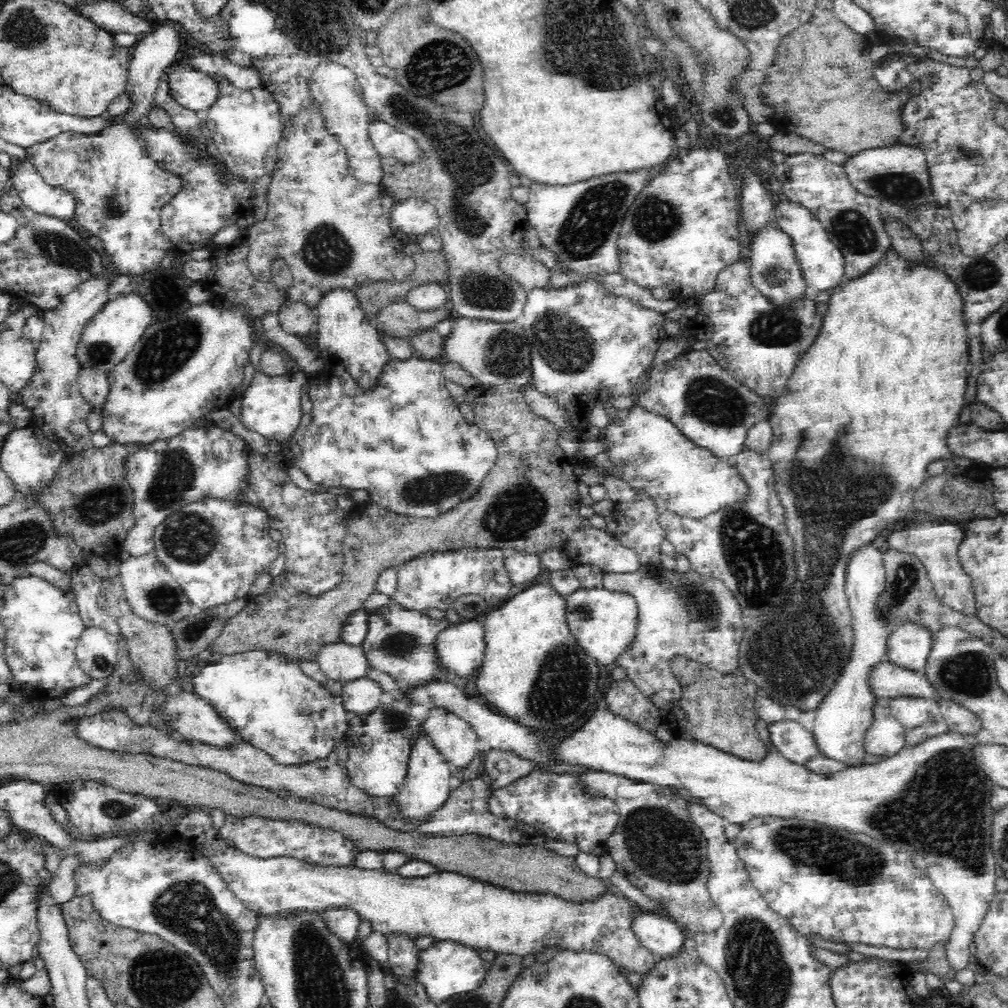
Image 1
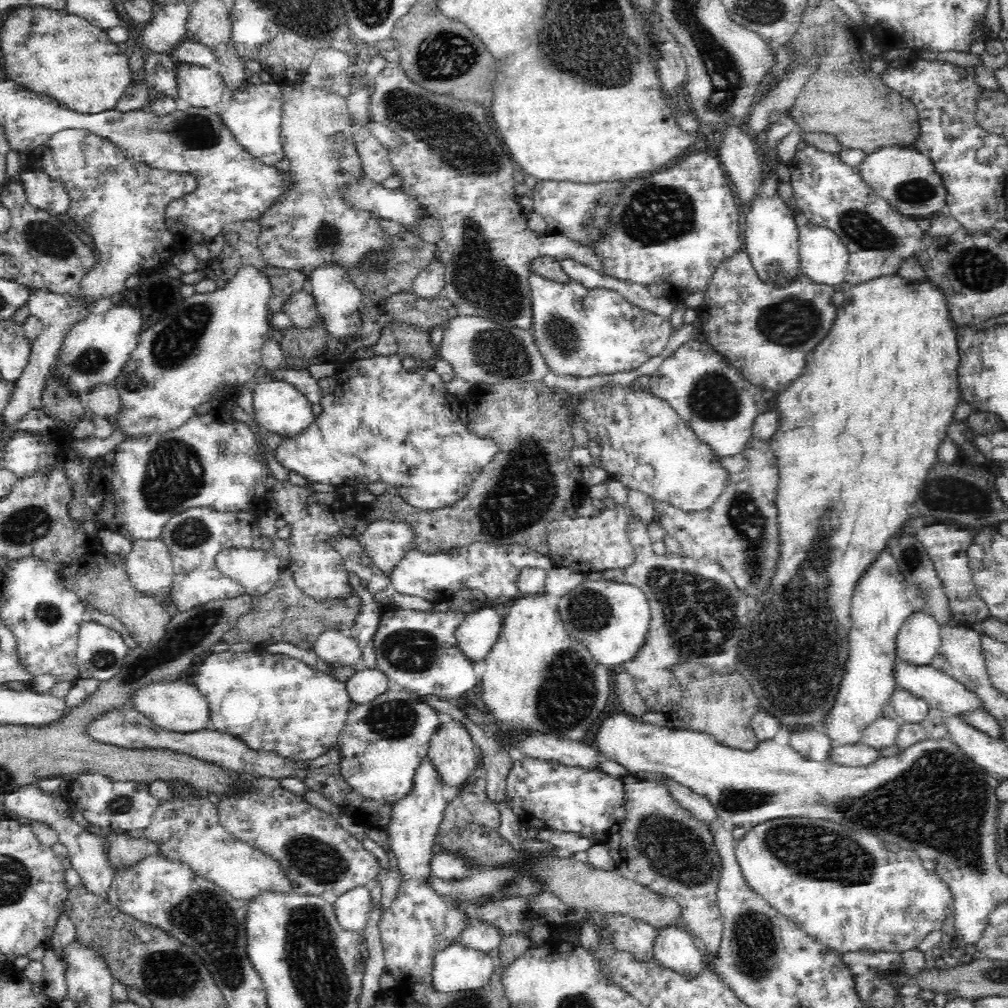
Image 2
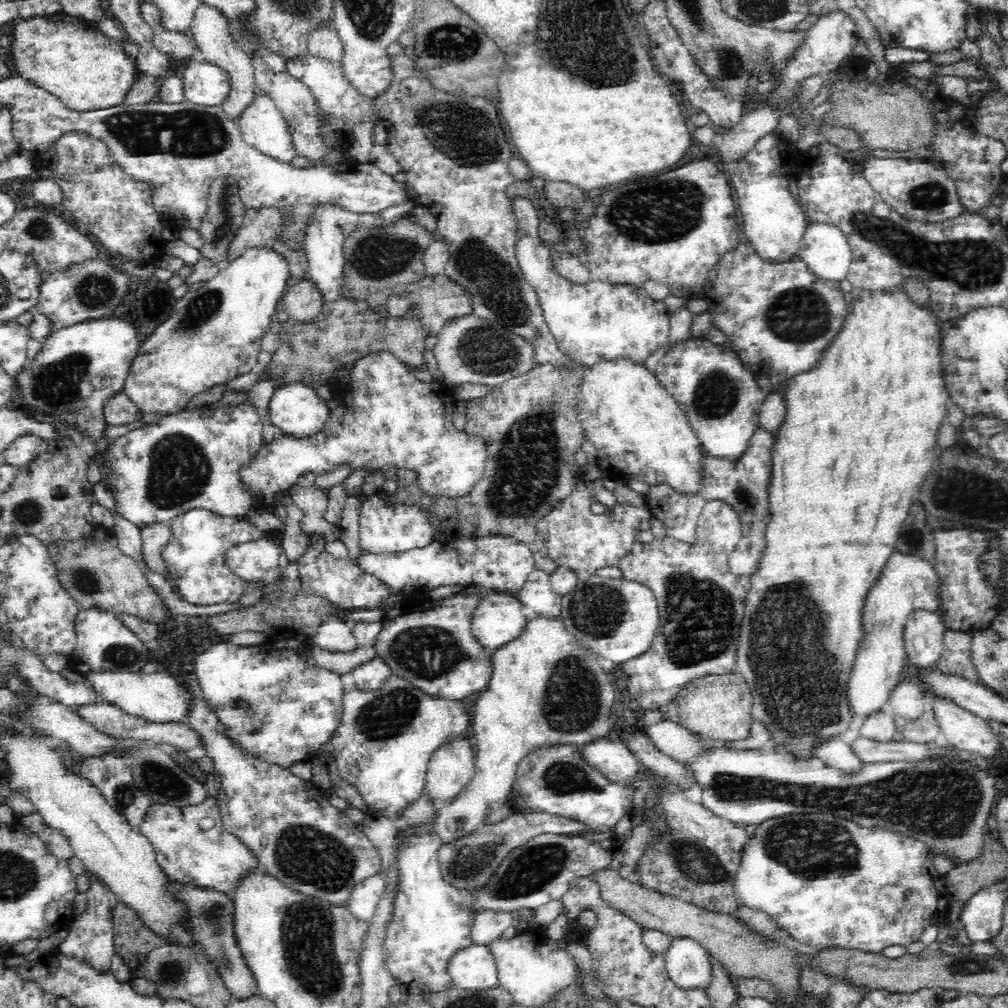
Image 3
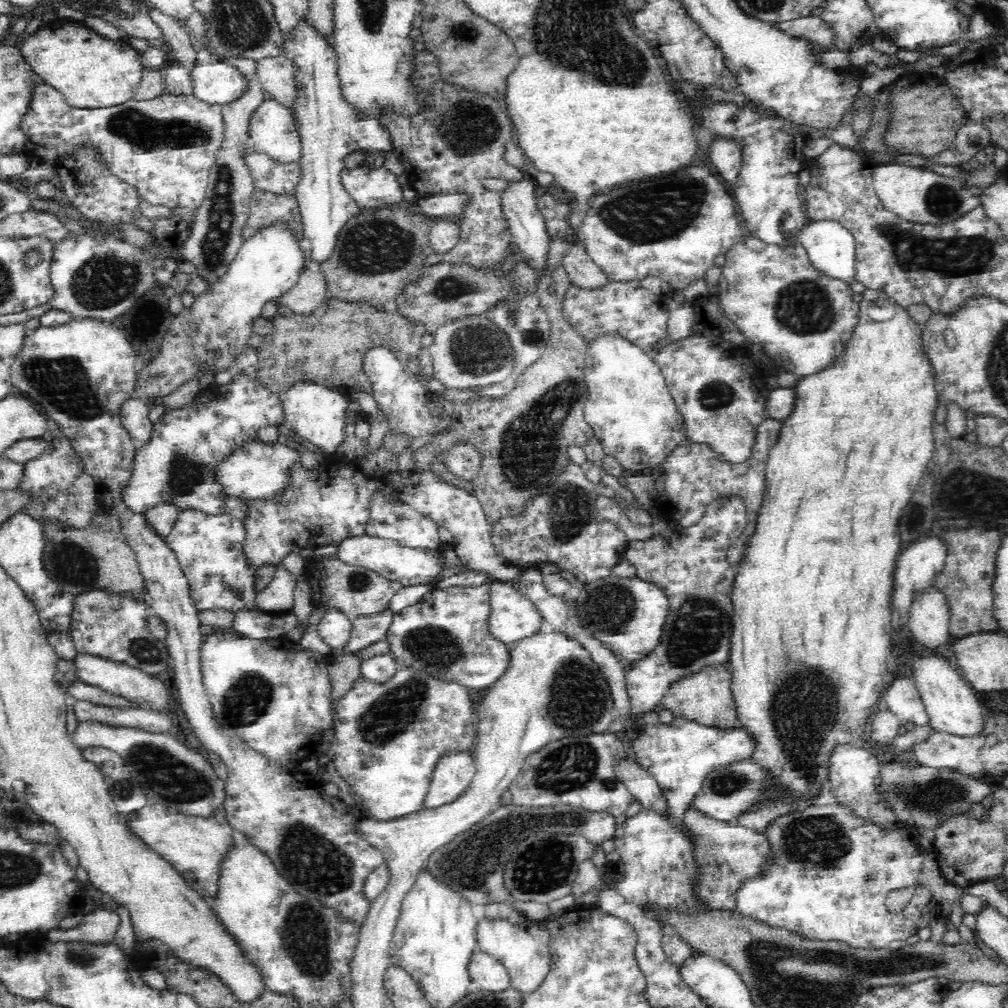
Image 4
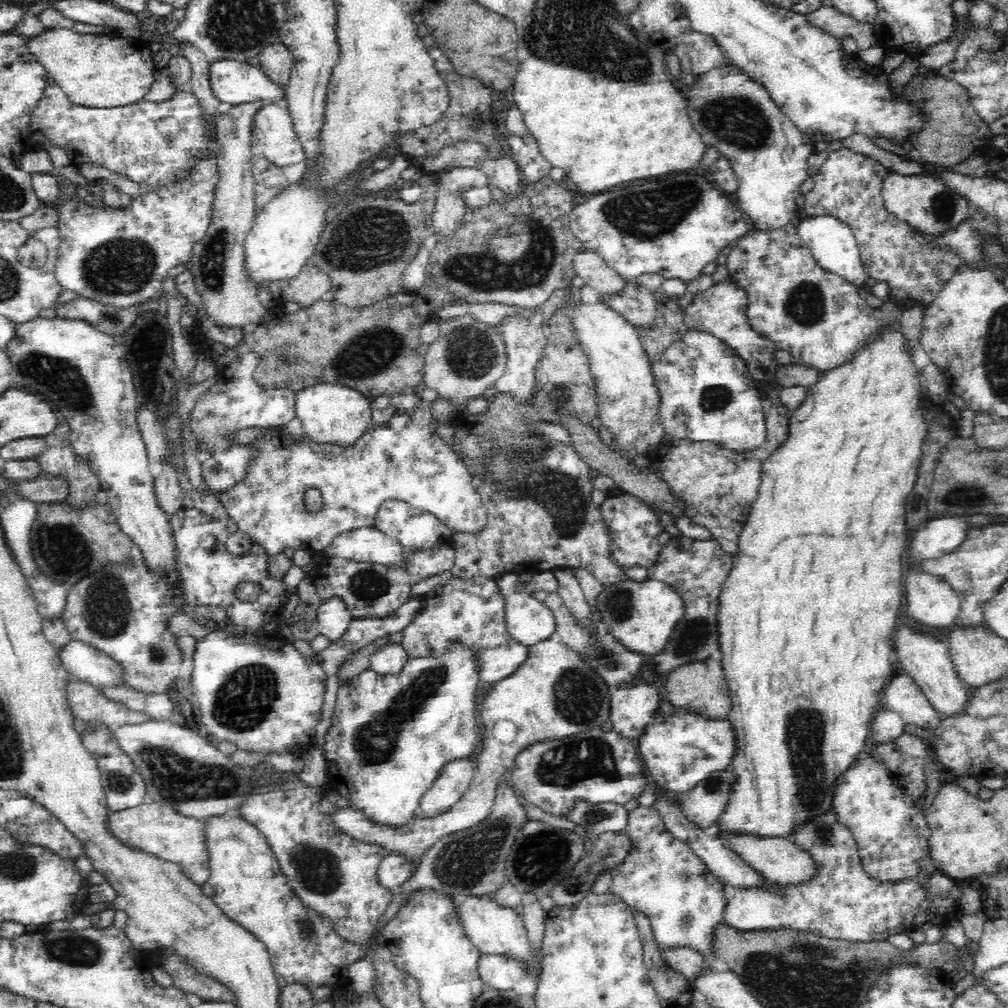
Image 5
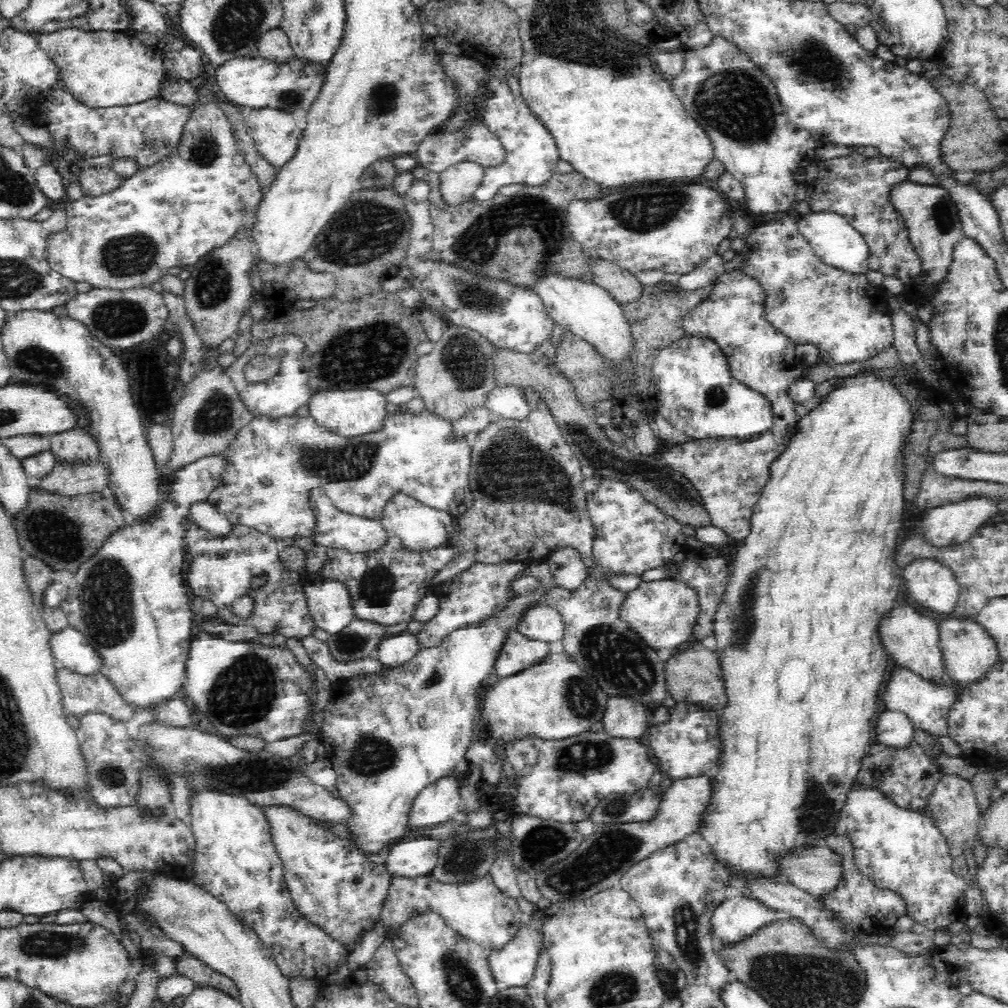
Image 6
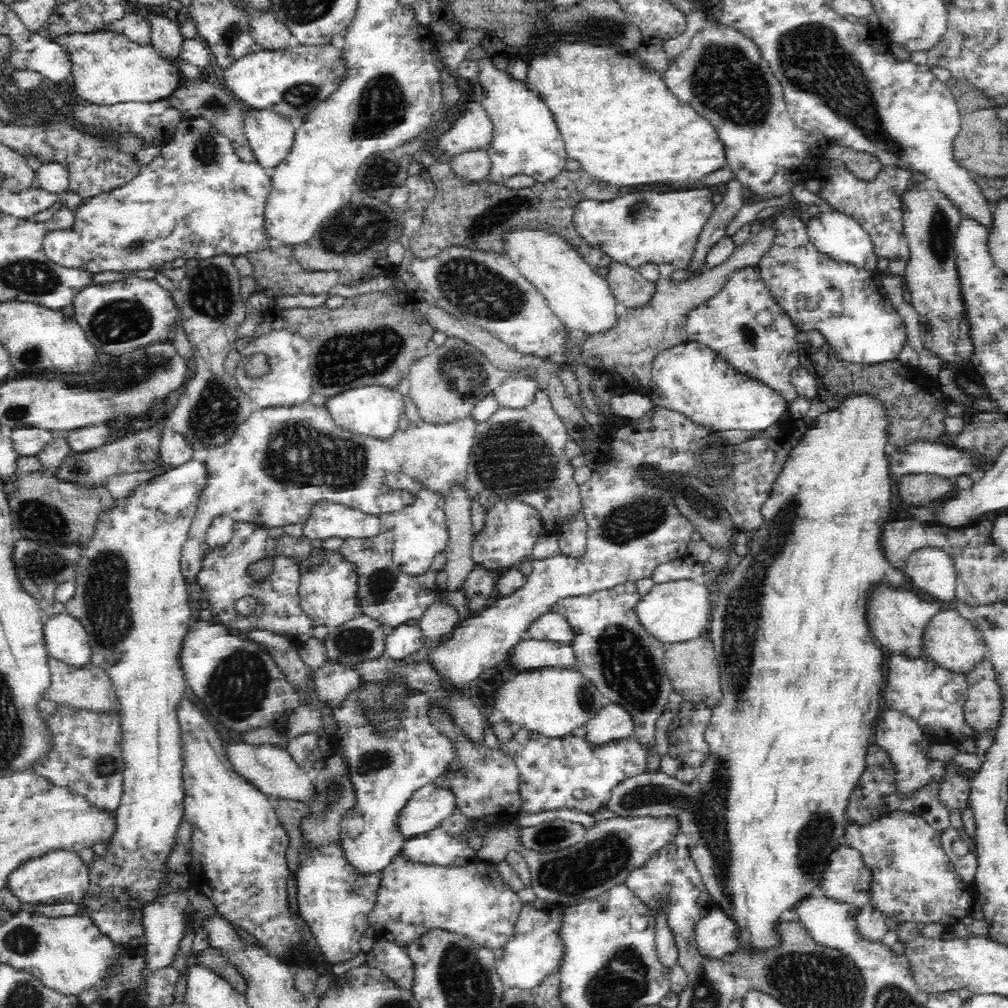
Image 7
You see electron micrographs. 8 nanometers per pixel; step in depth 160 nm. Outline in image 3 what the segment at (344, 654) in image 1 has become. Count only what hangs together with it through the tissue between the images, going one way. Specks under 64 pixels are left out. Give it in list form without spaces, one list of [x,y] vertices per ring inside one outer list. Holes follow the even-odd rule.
[[[338,616],[328,617],[321,622],[312,644],[316,644],[332,652],[350,652],[357,646],[353,628],[357,622],[352,620],[342,621]]]

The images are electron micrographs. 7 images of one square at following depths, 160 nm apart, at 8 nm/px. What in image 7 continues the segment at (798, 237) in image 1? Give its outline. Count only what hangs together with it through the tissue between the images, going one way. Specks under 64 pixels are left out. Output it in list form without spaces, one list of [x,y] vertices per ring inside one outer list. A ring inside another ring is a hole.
[[[831,210],[821,211],[815,217],[805,217],[805,220],[807,235],[818,251],[830,255],[834,260],[854,263],[857,267],[875,272],[879,258],[876,255],[874,243],[871,236],[856,219],[850,217],[850,215]]]

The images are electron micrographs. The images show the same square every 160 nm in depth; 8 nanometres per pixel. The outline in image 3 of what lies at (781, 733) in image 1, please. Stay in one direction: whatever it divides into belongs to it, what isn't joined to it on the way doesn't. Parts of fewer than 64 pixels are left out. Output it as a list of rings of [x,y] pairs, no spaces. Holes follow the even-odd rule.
[[[839,738],[822,740],[816,746],[816,758],[828,767],[834,767],[843,774],[854,776],[862,770],[864,760],[852,749],[852,744],[847,745]]]

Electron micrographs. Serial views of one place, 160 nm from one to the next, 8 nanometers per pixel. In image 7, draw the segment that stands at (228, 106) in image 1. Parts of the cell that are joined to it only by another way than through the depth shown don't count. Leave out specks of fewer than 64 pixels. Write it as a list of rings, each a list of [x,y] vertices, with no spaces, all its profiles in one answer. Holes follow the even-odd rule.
[[[246,109],[244,132],[254,158],[264,168],[274,168],[290,152],[296,127],[273,110]]]

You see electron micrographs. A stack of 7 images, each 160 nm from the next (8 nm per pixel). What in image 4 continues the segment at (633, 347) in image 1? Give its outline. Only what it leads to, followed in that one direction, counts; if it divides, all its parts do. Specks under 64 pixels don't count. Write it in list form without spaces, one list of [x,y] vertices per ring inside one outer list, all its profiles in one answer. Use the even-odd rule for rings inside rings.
[[[523,178],[508,182],[508,186],[500,191],[501,209],[507,218],[508,229],[511,232],[511,238],[516,241],[516,245],[522,249],[522,257],[528,261],[534,269],[540,271],[540,276],[544,274],[546,268],[547,253],[549,247],[549,236],[547,233],[544,217],[538,212],[536,205],[536,194],[539,187],[535,180]],[[639,280],[610,281],[604,288],[596,289],[573,285],[564,298],[564,309],[570,317],[570,323],[584,333],[586,342],[604,331],[620,331],[620,335],[632,339],[644,351],[650,350],[667,333],[667,320],[672,307],[673,302],[668,295],[653,293],[642,286]]]

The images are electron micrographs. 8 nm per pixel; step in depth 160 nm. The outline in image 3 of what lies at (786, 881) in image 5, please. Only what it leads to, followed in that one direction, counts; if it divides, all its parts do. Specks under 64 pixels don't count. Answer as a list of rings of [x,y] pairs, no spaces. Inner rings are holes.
[[[664,790],[660,794],[660,802],[654,809],[670,823],[672,834],[662,836],[656,848],[642,858],[639,876],[643,885],[652,891],[734,915],[740,905],[732,888],[753,832],[716,816],[702,803],[694,803],[682,793],[682,790]]]

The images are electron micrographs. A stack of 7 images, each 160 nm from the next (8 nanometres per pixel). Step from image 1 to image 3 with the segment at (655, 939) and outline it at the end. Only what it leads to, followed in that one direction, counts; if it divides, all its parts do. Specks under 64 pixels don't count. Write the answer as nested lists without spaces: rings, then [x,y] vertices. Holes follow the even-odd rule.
[[[677,938],[664,960],[670,978],[683,989],[706,990],[714,980],[713,959],[690,938]]]

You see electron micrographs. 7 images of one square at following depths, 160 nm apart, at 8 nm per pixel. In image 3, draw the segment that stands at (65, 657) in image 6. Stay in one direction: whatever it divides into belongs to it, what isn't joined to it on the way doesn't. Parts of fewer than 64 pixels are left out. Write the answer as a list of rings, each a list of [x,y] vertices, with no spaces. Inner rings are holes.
[[[90,670],[84,677],[98,694],[102,694],[106,702],[118,706],[126,711],[126,714],[150,719],[152,722],[185,721],[189,707],[189,692],[180,685],[180,679],[166,672],[146,674],[122,670]]]

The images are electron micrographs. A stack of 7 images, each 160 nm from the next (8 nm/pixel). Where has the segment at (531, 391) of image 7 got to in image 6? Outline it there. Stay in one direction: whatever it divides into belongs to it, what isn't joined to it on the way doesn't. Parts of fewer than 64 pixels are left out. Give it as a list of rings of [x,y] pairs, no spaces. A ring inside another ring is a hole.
[[[494,387],[484,404],[494,416],[500,418],[526,418],[530,412],[525,387]]]

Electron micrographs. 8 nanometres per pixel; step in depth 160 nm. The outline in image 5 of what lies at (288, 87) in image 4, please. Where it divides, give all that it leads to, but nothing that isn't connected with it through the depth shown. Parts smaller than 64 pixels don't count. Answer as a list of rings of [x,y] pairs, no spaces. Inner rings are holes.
[[[278,39],[278,42],[272,42],[257,56],[260,67],[272,81],[282,85],[288,84],[293,67],[293,56],[288,46]]]

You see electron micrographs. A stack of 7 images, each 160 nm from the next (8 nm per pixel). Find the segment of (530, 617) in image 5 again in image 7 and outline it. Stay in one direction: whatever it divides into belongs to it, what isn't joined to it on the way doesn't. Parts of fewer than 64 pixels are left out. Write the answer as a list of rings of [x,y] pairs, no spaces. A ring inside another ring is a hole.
[[[555,612],[543,613],[527,630],[528,638],[534,640],[550,641],[571,644],[576,638],[576,632],[566,617]]]

